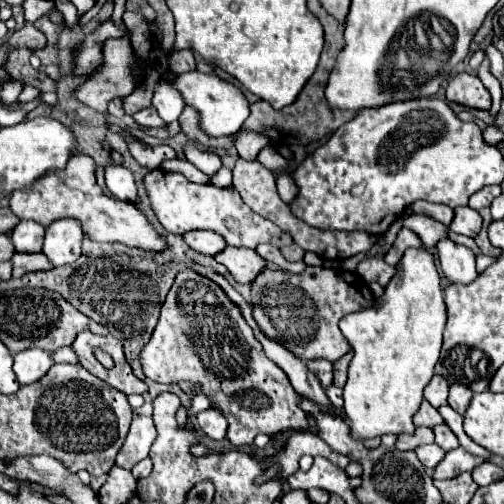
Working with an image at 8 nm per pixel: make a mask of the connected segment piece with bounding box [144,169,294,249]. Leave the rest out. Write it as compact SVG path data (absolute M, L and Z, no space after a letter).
M162 169L148 173L144 179L144 185L148 189L152 207L158 215L160 223L170 233L184 235L184 233L196 231L196 229L210 229L210 231L220 233L226 239L226 243L230 243L232 247L248 247L248 249L256 249L256 245L260 245L260 243L272 243L276 247L294 243L290 233L282 231L278 225L256 215L240 199L240 195L234 187L220 189L220 187L212 187L210 183L196 185L196 183L190 183L182 173L170 173L170 171L162 171Z

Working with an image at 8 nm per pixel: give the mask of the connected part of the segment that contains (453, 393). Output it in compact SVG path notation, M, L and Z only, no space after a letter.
M452 385L450 387L450 397L448 397L448 405L452 409L456 409L460 415L466 411L466 407L470 405L470 399L472 399L472 391L466 387L466 385Z

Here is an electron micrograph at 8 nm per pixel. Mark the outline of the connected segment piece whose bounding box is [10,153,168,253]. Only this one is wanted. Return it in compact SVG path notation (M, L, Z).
M76 153L68 159L62 171L46 173L42 179L36 179L32 187L20 189L12 193L10 209L20 219L32 219L44 227L48 227L56 219L76 217L82 221L84 233L94 241L118 241L126 247L136 247L146 253L160 253L168 245L164 237L154 229L154 225L134 207L134 203L114 201L102 193L96 185L96 163L92 157Z

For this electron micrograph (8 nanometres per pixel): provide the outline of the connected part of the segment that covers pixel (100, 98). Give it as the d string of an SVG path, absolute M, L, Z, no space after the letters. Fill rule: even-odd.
M110 39L104 45L104 65L76 89L76 97L88 107L106 113L112 99L122 99L134 91L134 77L130 63L136 57L130 41Z

